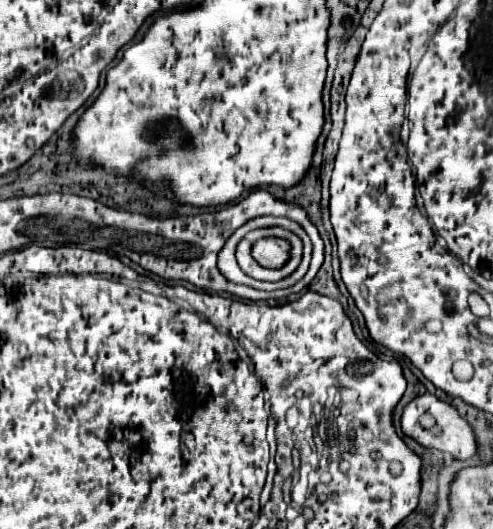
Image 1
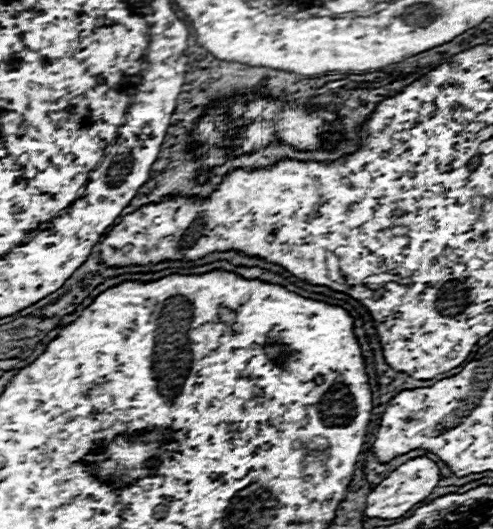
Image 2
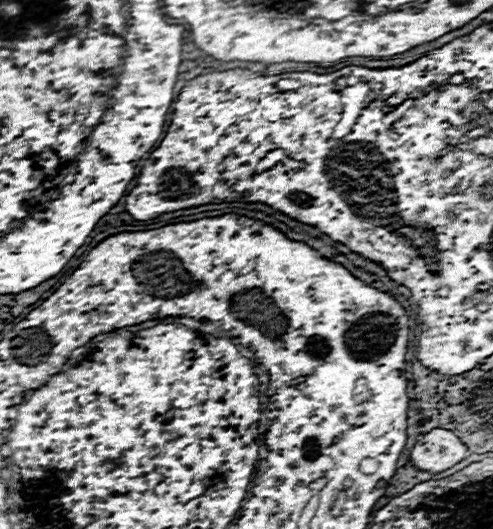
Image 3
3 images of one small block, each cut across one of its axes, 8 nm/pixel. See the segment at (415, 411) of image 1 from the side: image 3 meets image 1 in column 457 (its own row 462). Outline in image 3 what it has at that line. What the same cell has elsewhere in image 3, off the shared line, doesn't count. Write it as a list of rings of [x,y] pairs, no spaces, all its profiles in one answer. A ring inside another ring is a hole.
[[[434,428],[424,434],[414,450],[410,452],[410,462],[422,472],[444,472],[466,458],[466,446],[456,434],[444,428]]]

